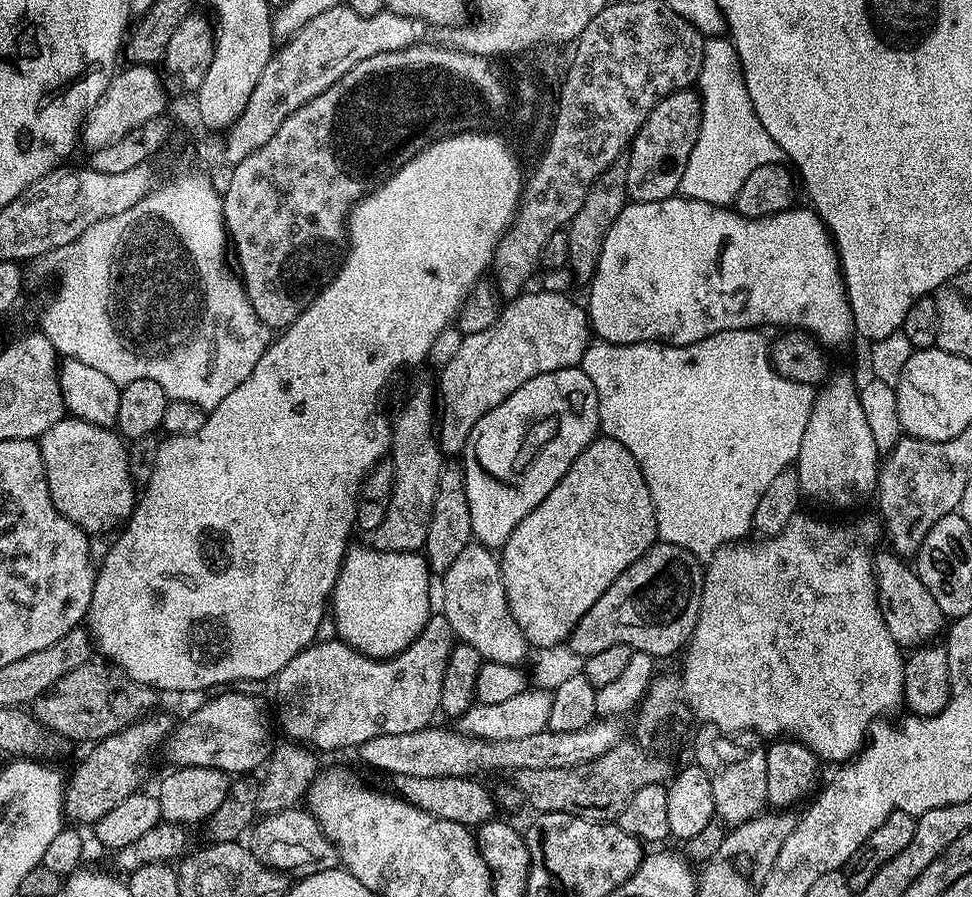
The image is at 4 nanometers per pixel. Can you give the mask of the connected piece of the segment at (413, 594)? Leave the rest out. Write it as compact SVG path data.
M371 546L353 547L344 557L344 564L336 579L330 601L330 616L336 619L335 635L357 648L364 656L383 659L396 656L426 626L429 616L433 615L432 596L428 593L428 576L430 569L427 559L420 552L378 552Z

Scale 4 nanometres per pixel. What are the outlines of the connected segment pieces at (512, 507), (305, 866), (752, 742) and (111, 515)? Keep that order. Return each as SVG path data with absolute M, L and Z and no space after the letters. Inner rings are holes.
M578 366L538 374L538 378L530 378L530 382L522 382L522 386L518 386L518 390L514 390L514 394L510 394L510 398L506 398L506 402L498 402L498 406L494 406L494 410L482 414L482 418L478 418L474 430L470 430L462 453L464 489L466 490L466 502L470 506L470 526L475 543L493 550L503 548L506 538L510 538L510 534L514 534L514 526L518 526L518 522L522 522L522 518L526 518L526 514L533 512L546 498L546 494L550 494L550 490L554 490L554 486L558 486L560 479L570 470L574 458L578 458L578 454L582 454L582 450L586 450L586 446L590 441L596 439L599 432L598 394L594 394L594 382L590 382L590 378L586 378L586 374Z
M303 807L287 808L276 812L272 816L264 816L252 830L254 844L252 850L257 859L267 868L274 868L277 872L292 874L297 868L301 877L309 876L311 872L321 872L327 868L335 868L340 864L340 855L331 837L320 827L319 821L311 811Z
M756 734L716 735L720 736L702 737L696 744L696 756L694 756L695 763L699 764L702 770L706 770L710 778L710 790L714 790L716 816L724 822L752 820L765 811L768 804L766 794L768 749L765 741Z
M65 418L50 426L50 430L46 430L43 436L39 437L38 443L54 506L62 515L70 518L74 526L89 534L112 534L128 523L132 511L136 508L138 488L128 465L125 441L111 427L91 424L75 418Z

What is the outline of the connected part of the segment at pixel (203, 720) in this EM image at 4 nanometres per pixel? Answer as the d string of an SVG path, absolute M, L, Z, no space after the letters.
M227 691L200 707L188 720L173 731L172 764L206 766L222 770L229 776L260 769L268 762L273 749L270 726L263 706L246 694Z

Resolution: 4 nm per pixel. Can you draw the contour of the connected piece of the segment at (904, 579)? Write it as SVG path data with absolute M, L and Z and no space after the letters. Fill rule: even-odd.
M885 550L874 556L874 571L876 597L882 610L882 618L886 622L886 630L890 630L894 642L899 644L901 649L911 650L923 645L935 637L932 635L940 627L945 627L946 617L942 610L938 610L938 602L934 602L930 590L922 586L920 576L911 563L905 562L895 552Z

